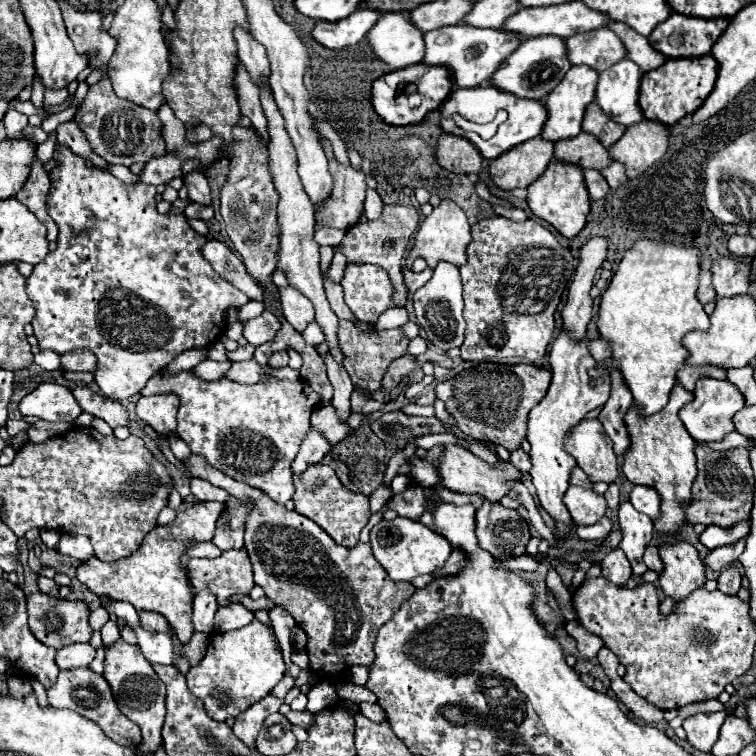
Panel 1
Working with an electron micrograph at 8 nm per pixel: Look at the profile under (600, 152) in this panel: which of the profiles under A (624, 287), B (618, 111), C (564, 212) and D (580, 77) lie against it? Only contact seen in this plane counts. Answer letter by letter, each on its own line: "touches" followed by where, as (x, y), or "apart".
A: apart
B: apart
C: touches (569, 162)
D: touches (568, 138)

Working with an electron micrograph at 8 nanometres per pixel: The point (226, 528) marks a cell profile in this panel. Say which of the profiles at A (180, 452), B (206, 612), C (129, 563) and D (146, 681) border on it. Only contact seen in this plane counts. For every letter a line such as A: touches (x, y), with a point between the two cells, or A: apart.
A: apart
B: apart
C: touches (216, 521)
D: apart

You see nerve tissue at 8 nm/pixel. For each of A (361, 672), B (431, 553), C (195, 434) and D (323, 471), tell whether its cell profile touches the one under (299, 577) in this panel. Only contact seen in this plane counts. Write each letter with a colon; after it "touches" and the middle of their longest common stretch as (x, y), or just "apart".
A: touches (354, 665)
B: touches (384, 567)
C: touches (237, 479)
D: touches (325, 530)

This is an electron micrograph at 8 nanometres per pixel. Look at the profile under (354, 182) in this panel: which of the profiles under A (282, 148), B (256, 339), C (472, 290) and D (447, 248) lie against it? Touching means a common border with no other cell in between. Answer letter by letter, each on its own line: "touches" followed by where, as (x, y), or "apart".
A: touches (314, 217)
B: apart
C: apart
D: apart

